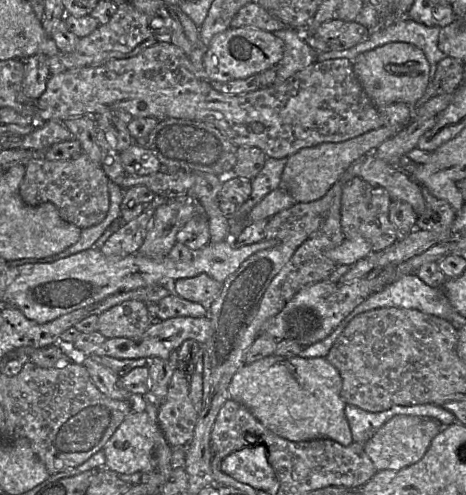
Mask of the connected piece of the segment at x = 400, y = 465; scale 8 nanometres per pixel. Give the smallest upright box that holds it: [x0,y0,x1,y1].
[364,415,444,471]

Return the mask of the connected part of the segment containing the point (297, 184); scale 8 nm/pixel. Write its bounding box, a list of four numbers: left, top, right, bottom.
[282,126,402,203]

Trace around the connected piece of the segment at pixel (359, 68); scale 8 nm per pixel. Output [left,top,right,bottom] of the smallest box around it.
[352,43,429,107]

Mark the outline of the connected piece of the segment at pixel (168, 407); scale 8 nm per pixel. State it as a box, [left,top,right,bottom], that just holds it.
[158,368,198,446]

